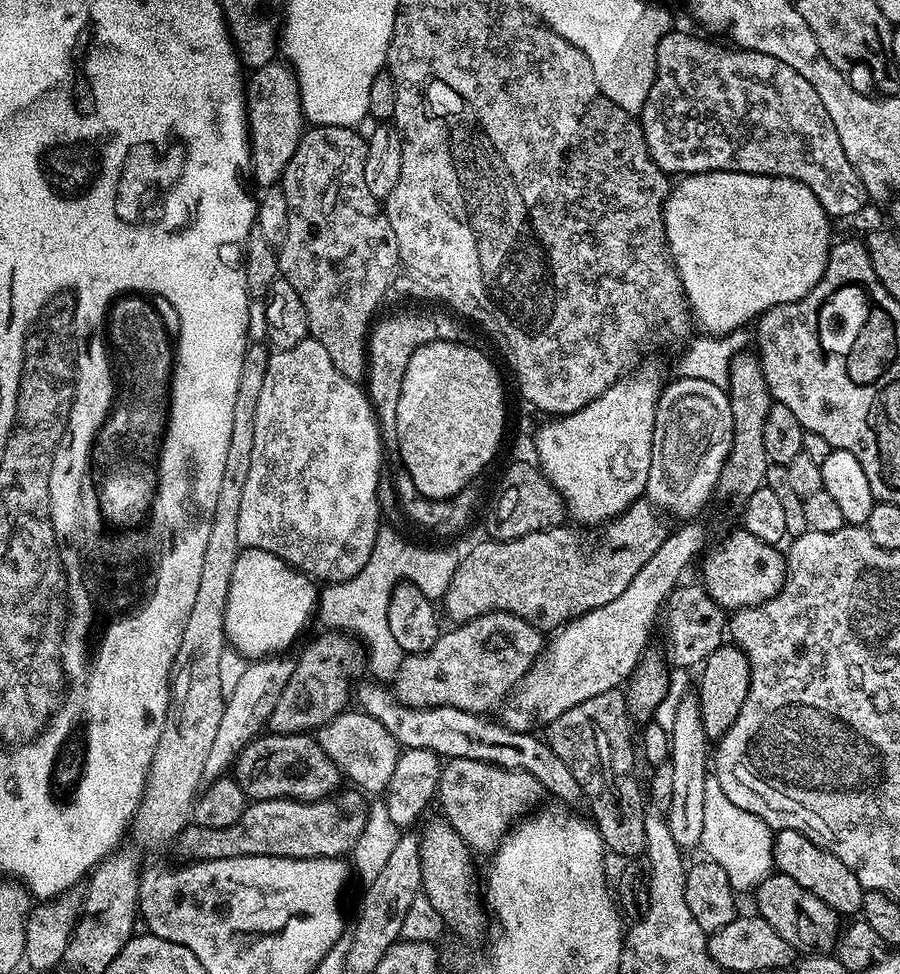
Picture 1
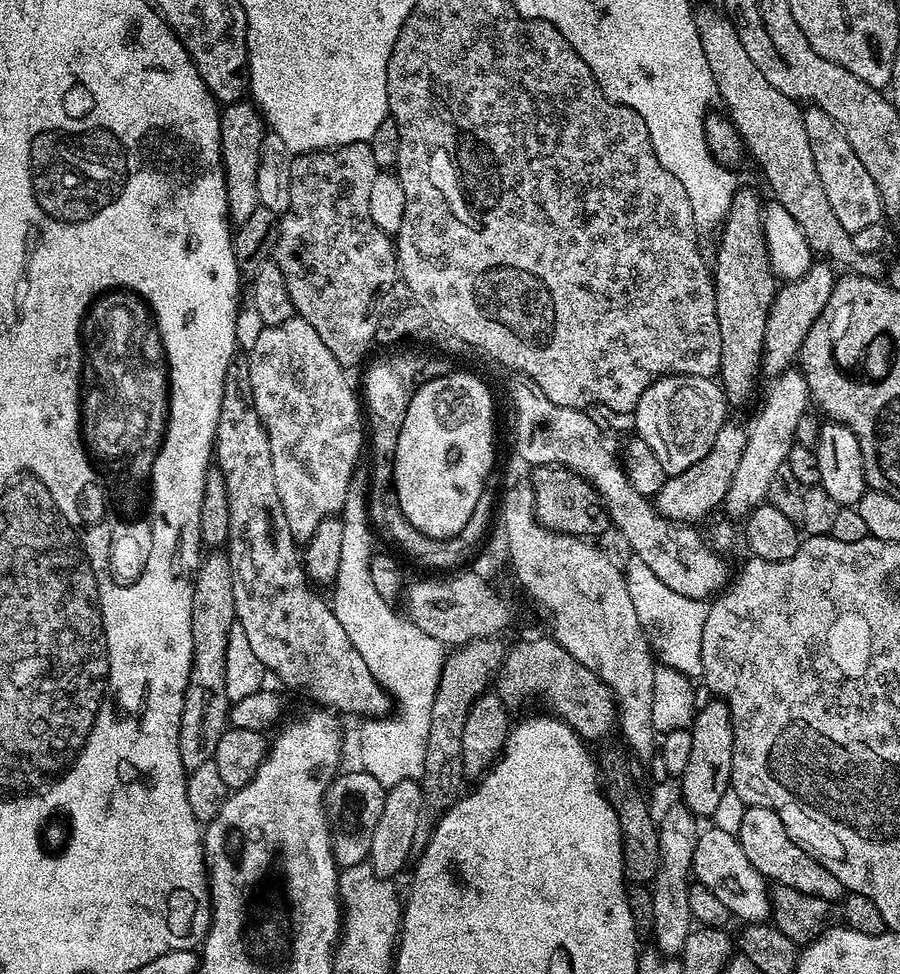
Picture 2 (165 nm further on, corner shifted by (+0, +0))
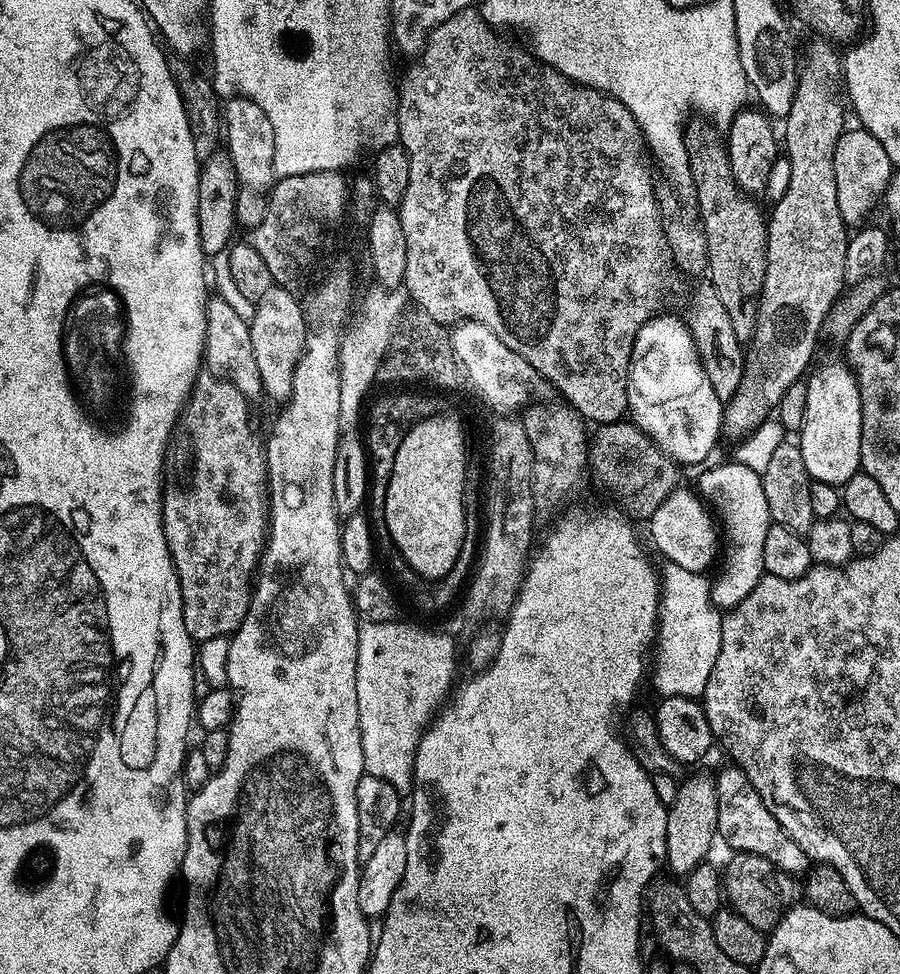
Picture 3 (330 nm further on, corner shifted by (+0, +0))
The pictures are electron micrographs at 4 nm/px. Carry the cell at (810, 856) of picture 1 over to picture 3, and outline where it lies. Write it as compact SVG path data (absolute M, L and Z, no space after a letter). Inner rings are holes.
M727 766L721 772L715 773L716 789L718 790L718 836L725 840L733 849L733 853L749 852L758 858L766 858L775 868L793 874L804 874L809 871L810 861L808 855L782 830L778 818L770 814L766 802L754 790L750 778L741 768Z

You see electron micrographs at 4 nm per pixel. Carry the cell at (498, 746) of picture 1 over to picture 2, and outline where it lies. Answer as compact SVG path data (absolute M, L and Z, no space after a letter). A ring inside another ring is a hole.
M235 359L227 368L226 378L223 379L222 404L219 407L218 426L216 427L215 442L213 444L214 464L222 473L224 485L226 486L226 498L228 499L228 509L230 510L230 526L228 527L228 543L226 545L226 555L230 562L230 570L234 578L234 610L236 611L236 622L241 623L243 630L247 635L247 641L250 647L257 655L258 661L264 664L265 669L269 673L272 672L280 680L285 680L292 688L305 688L314 699L317 705L323 706L325 709L331 710L333 713L349 712L352 716L360 716L359 718L379 718L389 715L390 697L384 691L384 687L380 685L370 674L370 670L366 666L366 662L362 662L362 654L358 654L358 650L354 650L354 642L350 642L350 638L346 638L346 630L342 630L342 622L338 622L338 618L334 614L331 603L327 599L324 600L319 596L317 589L310 585L308 576L304 571L304 561L301 553L297 550L298 541L290 534L290 522L286 522L286 514L282 510L282 502L278 498L278 486L274 482L274 462L270 462L270 442L265 428L258 418L256 407L253 406L253 388L250 386L249 368L243 359Z

